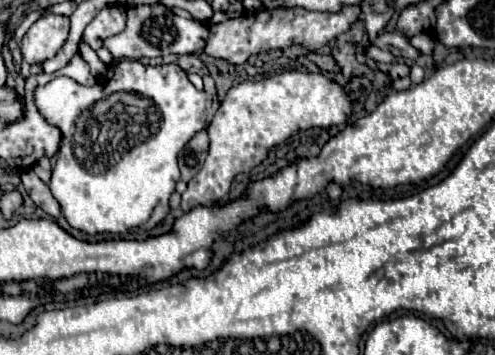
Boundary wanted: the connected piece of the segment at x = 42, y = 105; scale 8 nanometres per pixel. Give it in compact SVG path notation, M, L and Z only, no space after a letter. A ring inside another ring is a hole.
M137 60L111 64L105 78L91 88L59 76L47 86L39 86L35 90L35 104L39 112L43 112L43 116L57 124L63 132L49 188L69 226L89 236L125 234L131 228L151 230L161 224L170 210L169 199L175 192L175 182L179 180L177 154L195 132L211 124L219 108L211 76L207 78L207 88L199 92L177 64L143 66ZM85 106L93 118L89 124L85 124Z

